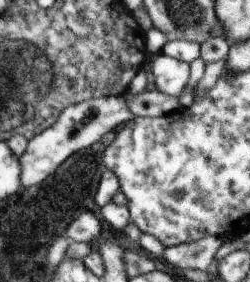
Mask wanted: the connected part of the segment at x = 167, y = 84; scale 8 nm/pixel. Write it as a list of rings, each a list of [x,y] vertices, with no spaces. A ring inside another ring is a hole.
[[[162,53],[151,55],[151,80],[162,94],[181,95],[186,91],[190,71],[188,63]]]

